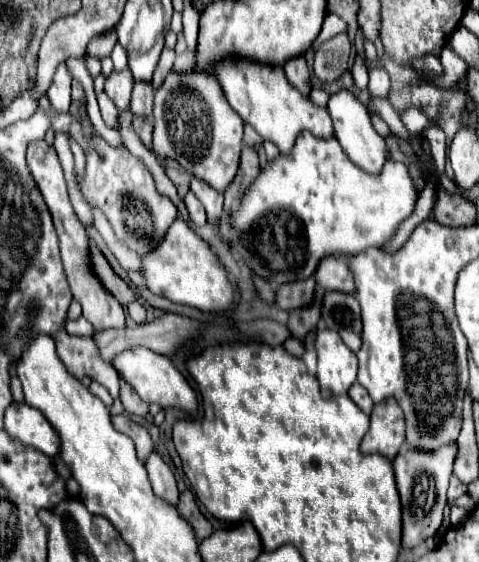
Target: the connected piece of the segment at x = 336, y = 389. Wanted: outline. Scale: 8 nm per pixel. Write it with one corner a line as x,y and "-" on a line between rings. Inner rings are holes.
319,329
317,339
315,339
315,350
317,354
317,368
312,375
317,377
321,389
331,395
345,395
349,387
355,383
357,377
357,355
341,341
339,333
333,329

